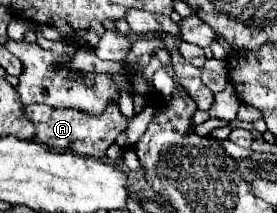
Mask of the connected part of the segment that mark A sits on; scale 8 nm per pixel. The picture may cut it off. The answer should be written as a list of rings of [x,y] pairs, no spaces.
[[[112,103],[100,117],[84,117],[84,113],[76,113],[76,109],[48,109],[46,105],[28,105],[26,113],[28,119],[36,125],[36,139],[42,145],[52,151],[70,151],[82,157],[104,157],[106,149],[128,125],[128,119],[122,117],[116,103]]]

